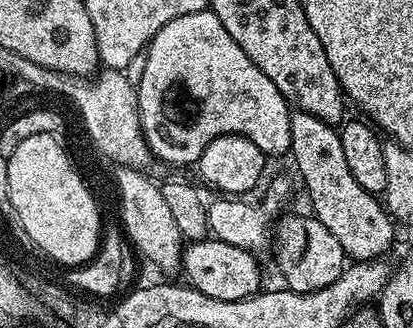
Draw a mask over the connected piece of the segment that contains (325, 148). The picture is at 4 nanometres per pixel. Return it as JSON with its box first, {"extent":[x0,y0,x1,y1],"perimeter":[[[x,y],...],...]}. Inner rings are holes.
{"extent":[289,110,396,262],"perimeter":[[[295,110],[291,115],[289,158],[295,161],[303,177],[303,186],[311,201],[310,213],[321,220],[329,232],[333,232],[344,255],[357,262],[383,258],[386,250],[395,242],[396,223],[384,203],[376,195],[365,192],[365,188],[353,180],[353,172],[349,172],[349,163],[345,161],[345,152],[341,148],[338,129],[304,110]]]}

